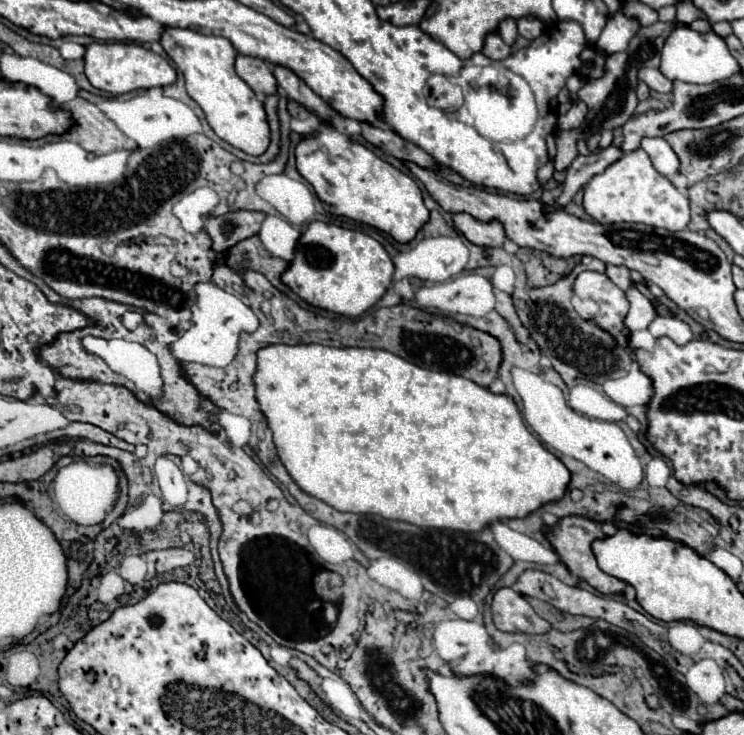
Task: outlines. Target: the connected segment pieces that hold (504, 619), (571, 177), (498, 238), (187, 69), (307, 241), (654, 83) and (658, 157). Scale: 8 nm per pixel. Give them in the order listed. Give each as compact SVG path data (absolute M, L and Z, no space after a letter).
M500 588L492 600L492 618L498 630L504 632L524 632L524 634L544 634L550 630L548 622L540 618L526 598L512 588Z
M616 128L614 130L614 140L608 148L604 148L602 152L598 154L590 154L590 156L578 156L570 168L568 168L568 174L566 174L566 180L564 180L564 190L562 194L556 198L556 202L552 206L546 206L546 210L558 210L562 206L566 206L574 194L584 186L588 184L588 180L600 172L604 172L612 162L616 162L618 158L624 156L624 150L620 148L622 144L622 130Z
M462 212L462 214L452 214L452 222L454 222L456 230L476 246L488 246L488 248L496 246L496 248L500 248L508 240L504 236L504 226L498 220L480 222L480 220L472 218L470 214Z
M168 28L162 34L160 44L164 46L166 54L176 62L176 66L182 70L188 94L204 110L212 130L222 140L226 140L228 144L246 154L252 156L264 154L270 146L270 126L266 120L266 110L264 104L252 92L252 88L236 74L234 46L226 38L204 36L180 28Z
M310 222L310 226L302 230L294 258L280 280L310 306L342 314L346 318L358 318L384 296L392 284L392 276L394 264L388 252L368 234L334 224Z
M644 68L644 70L638 72L638 76L640 76L640 80L642 80L644 84L648 84L650 90L664 92L664 94L672 92L672 82L670 82L668 78L664 78L664 76L660 74L660 70L656 70L656 68Z
M644 138L642 150L650 156L652 166L662 174L662 176L674 176L678 174L680 160L670 148L670 144L664 138Z

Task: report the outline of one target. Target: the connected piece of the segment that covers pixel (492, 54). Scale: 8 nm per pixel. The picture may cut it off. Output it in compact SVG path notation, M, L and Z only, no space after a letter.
M492 32L486 38L486 46L484 46L482 54L492 60L504 60L510 56L510 46L504 44L504 40L498 36L498 32Z

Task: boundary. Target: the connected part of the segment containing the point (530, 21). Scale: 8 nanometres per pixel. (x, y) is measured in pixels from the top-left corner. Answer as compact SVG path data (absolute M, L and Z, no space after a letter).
M524 16L524 18L520 18L516 24L518 24L520 36L524 36L524 38L528 38L528 40L538 38L538 36L542 34L542 30L544 30L542 20L538 20L538 18L534 18L534 16Z

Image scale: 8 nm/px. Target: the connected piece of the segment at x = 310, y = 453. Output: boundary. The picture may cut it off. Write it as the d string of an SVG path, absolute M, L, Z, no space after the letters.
M268 344L258 350L258 364L254 372L254 388L256 402L266 418L266 424L272 432L276 454L284 464L286 472L292 480L310 496L330 504L340 512L356 512L356 514L376 514L388 520L402 520L424 528L446 528L446 530L482 530L492 522L524 518L546 502L560 498L570 482L568 468L548 452L524 426L522 414L518 412L514 400L506 394L492 394L488 388L474 384L468 378L434 372L420 368L388 350L372 350L372 348L332 348L320 344Z

